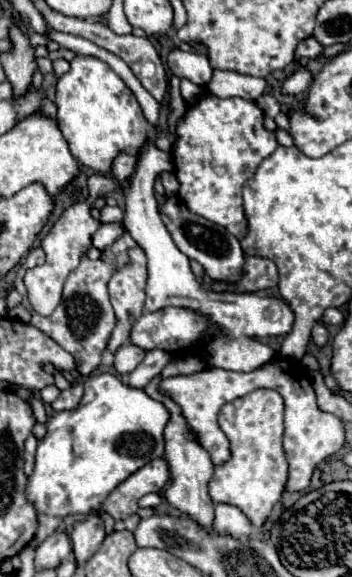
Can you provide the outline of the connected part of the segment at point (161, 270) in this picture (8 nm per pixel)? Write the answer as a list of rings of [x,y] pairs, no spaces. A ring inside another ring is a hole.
[[[146,146],[140,154],[140,164],[134,172],[134,178],[130,180],[130,186],[128,186],[128,192],[126,192],[126,214],[124,214],[124,226],[126,226],[126,232],[136,240],[136,244],[146,252],[146,258],[148,258],[148,282],[146,282],[146,306],[144,310],[146,312],[156,312],[160,308],[166,308],[166,306],[176,306],[176,308],[190,308],[198,314],[204,314],[210,324],[214,324],[214,336],[208,338],[202,346],[202,354],[204,354],[204,360],[210,364],[210,366],[216,366],[216,368],[224,368],[224,370],[236,370],[236,372],[248,372],[252,370],[254,366],[250,366],[250,362],[244,362],[244,350],[248,352],[248,344],[250,344],[250,338],[254,336],[284,336],[290,332],[292,328],[292,322],[294,322],[294,312],[290,310],[290,306],[284,302],[284,300],[278,300],[278,298],[272,298],[272,296],[258,296],[258,294],[252,294],[252,292],[230,292],[230,290],[224,290],[224,292],[214,292],[214,290],[208,290],[204,284],[200,284],[192,270],[190,270],[190,262],[184,260],[186,256],[178,250],[178,246],[174,244],[172,236],[168,234],[162,218],[160,218],[160,210],[158,210],[158,202],[156,202],[156,196],[154,196],[154,180],[156,180],[156,174],[158,172],[168,172],[172,170],[172,156],[168,152],[162,152],[160,148],[156,146]]]

